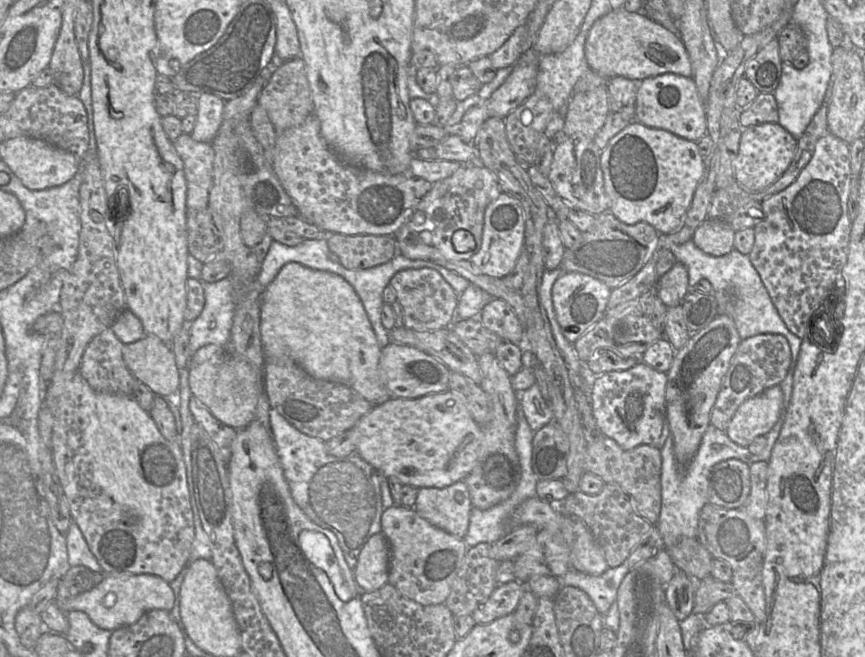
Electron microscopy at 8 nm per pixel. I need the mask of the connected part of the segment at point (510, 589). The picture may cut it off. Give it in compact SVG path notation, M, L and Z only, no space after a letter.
M509 581L495 587L489 597L471 614L477 624L488 624L497 618L514 613L526 590L525 584Z

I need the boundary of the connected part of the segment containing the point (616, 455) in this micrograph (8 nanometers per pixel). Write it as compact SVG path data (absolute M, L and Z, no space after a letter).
M597 433L587 445L582 469L596 475L605 484L618 484L629 496L637 514L656 525L662 502L661 464L660 450L654 446L639 445L631 450L624 450L610 437Z

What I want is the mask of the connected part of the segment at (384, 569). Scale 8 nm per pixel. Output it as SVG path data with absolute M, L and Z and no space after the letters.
M382 532L373 534L362 547L353 569L356 583L366 592L376 591L388 583L390 547Z

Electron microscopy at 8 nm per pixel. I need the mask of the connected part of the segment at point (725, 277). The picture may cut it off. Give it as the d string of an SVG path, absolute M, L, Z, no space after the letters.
M692 240L676 245L671 248L670 251L675 256L677 263L683 264L687 268L690 290L692 290L700 280L707 279L712 284L713 293L723 293L728 295L728 298L732 302L730 316L733 318L742 340L759 334L780 334L787 339L790 345L790 367L785 379L780 384L783 391L781 416L775 426L766 435L766 446L759 455L760 460L769 462L772 450L780 435L789 409L793 392L794 374L801 350L802 339L787 328L748 255L743 255L734 249L727 255L714 257L700 250Z

